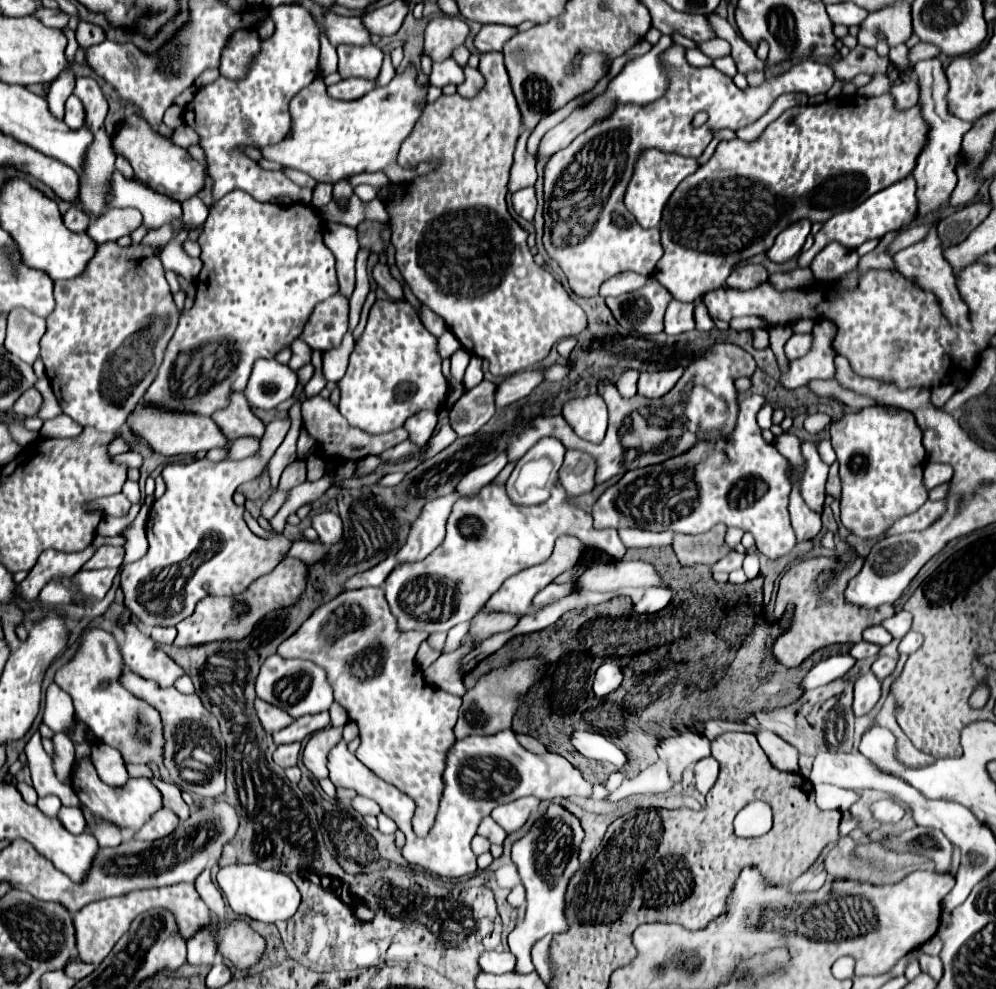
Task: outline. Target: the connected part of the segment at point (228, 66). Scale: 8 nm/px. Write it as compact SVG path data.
M256 29L236 31L222 53L220 75L228 79L242 79L248 73L248 65L256 57L256 51L260 51L260 37Z

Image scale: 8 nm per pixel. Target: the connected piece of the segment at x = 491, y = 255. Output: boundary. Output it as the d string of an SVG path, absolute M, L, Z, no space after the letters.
M500 51L482 53L480 55L480 71L486 77L486 85L474 99L464 99L464 97L460 97L456 93L456 95L450 95L450 97L448 95L440 95L438 101L434 101L434 105L432 103L426 105L424 115L420 117L420 123L416 123L416 127L412 129L412 135L408 135L408 139L402 143L398 161L400 161L400 167L416 167L422 161L434 161L434 159L440 161L440 165L434 171L430 171L428 175L422 175L420 179L412 179L412 183L406 183L404 193L396 195L392 199L386 199L384 207L386 207L388 215L390 215L392 245L396 249L396 265L398 265L406 285L422 301L422 305L426 305L428 309L432 309L436 315L440 315L446 321L448 329L458 337L460 345L470 355L474 353L476 357L482 357L482 359L486 359L490 363L490 373L492 375L508 377L508 375L514 375L518 371L524 371L526 367L530 367L534 363L540 363L550 353L550 347L558 339L574 337L580 331L584 331L586 315L570 299L566 289L546 269L542 269L540 265L534 263L534 257L532 257L532 253L530 253L530 249L526 245L528 233L510 217L510 213L506 209L506 193L508 193L508 177L510 177L510 167L512 167L512 153L514 153L514 147L516 147L516 139L518 139L518 135L522 131L522 117L520 117L520 111L518 111L516 99L512 95L512 89L510 89L510 81L508 81L508 73L506 73L506 67L504 67L502 53Z

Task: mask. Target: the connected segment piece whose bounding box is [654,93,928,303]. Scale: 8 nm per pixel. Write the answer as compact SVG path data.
M884 93L878 97L860 97L860 95L842 95L836 97L832 101L820 103L820 105L802 105L802 107L792 107L786 109L776 121L772 121L764 133L756 139L756 141L742 141L742 139L732 139L732 141L722 141L718 143L714 155L710 157L710 161L706 161L704 165L700 165L692 175L688 175L688 179L684 179L676 191L672 193L672 199L668 199L666 207L664 207L664 215L660 221L660 231L662 231L662 249L664 255L656 265L656 273L654 277L674 295L674 299L678 301L688 301L692 303L696 297L700 297L706 291L712 291L716 287L722 287L726 277L732 271L732 265L736 265L738 261L750 259L758 253L764 253L772 247L776 235L790 225L792 221L800 219L800 217L808 217L810 221L826 221L828 217L832 217L838 211L846 211L856 207L858 203L864 203L864 199L868 199L870 195L874 195L876 191L890 187L892 183L904 179L908 173L912 173L914 165L916 165L916 155L920 155L920 149L924 149L924 143L928 139L928 123L924 123L924 117L920 115L920 105L910 107L910 111L896 111L896 105L892 103L892 95Z

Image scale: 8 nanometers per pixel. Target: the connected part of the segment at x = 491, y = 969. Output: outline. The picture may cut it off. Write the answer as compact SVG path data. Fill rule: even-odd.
M488 951L480 957L480 967L486 973L510 973L516 967L516 957L510 951Z

